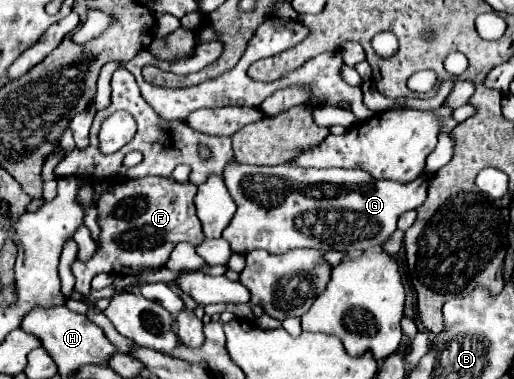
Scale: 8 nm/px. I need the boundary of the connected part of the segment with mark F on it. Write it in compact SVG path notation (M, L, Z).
M144 176L140 180L118 182L106 192L102 192L96 200L98 210L98 226L100 240L94 256L88 262L74 260L74 288L80 288L80 293L88 296L91 282L100 272L114 274L138 274L140 270L152 266L166 266L170 252L176 244L188 242L194 248L204 242L200 220L194 210L196 186L192 182L178 184L172 178L162 176Z

